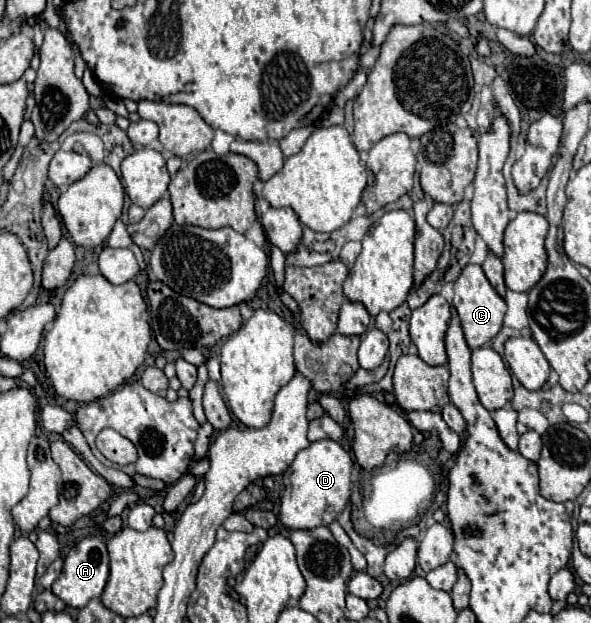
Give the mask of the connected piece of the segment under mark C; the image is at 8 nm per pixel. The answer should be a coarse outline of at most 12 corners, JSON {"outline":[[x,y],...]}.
{"outline":[[467,264],[453,306],[469,348],[497,336],[507,310],[483,268]]}

